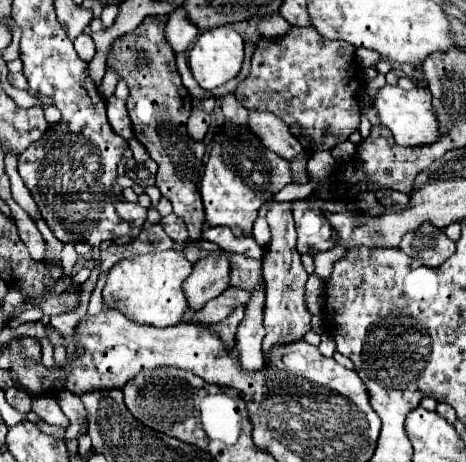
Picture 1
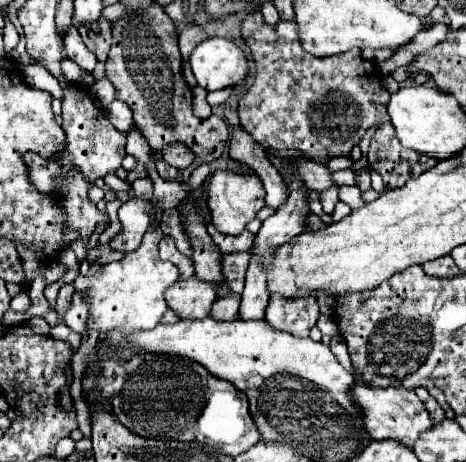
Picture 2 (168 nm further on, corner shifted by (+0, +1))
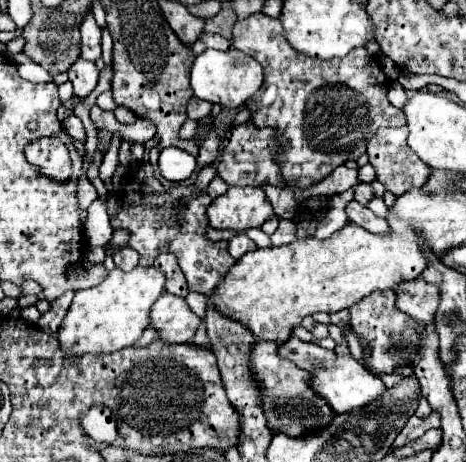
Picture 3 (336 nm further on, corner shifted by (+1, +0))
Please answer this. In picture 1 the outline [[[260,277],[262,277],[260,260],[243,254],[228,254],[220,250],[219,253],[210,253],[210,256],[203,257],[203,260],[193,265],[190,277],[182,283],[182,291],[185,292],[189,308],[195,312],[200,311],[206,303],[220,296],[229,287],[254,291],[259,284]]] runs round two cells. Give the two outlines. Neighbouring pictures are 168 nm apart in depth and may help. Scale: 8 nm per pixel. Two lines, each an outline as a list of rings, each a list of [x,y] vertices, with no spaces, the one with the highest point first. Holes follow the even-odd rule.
[[[210,253],[192,267],[190,277],[182,283],[188,306],[200,311],[213,298],[220,296],[230,287],[230,265],[228,253]]]
[[[229,253],[230,287],[254,291],[259,284],[261,261],[243,254]]]

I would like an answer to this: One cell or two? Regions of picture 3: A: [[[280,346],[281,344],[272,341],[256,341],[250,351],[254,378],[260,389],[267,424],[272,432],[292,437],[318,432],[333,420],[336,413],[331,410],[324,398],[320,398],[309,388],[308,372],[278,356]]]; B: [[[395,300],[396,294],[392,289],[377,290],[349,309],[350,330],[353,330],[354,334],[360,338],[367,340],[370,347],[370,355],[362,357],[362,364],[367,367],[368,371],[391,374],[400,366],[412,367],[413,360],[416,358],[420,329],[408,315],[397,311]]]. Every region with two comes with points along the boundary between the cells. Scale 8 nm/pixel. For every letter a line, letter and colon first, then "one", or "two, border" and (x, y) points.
A: one
B: one

